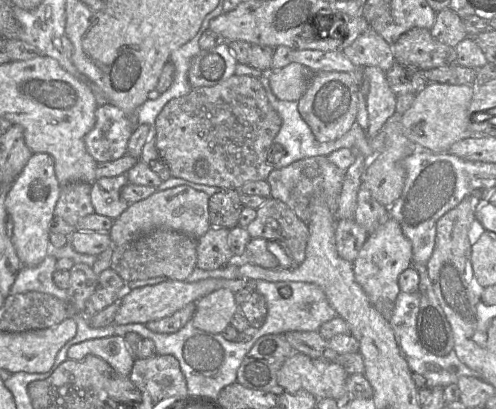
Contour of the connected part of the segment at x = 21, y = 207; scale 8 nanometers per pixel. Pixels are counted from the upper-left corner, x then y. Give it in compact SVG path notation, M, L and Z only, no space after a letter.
M47 153L33 154L22 172L11 184L6 197L6 210L12 218L13 244L22 266L36 266L50 254L50 222L60 196L61 186L56 178L54 160Z

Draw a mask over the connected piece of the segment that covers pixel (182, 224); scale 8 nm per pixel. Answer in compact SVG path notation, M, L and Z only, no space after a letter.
M181 185L157 191L133 204L130 204L114 221L109 235L112 247L124 246L136 238L156 229L170 229L189 235L196 240L211 227L209 222L209 195L194 188Z

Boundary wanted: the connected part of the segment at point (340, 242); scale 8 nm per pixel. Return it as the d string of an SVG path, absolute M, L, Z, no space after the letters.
M336 218L335 242L339 256L353 263L366 242L368 234L355 219Z

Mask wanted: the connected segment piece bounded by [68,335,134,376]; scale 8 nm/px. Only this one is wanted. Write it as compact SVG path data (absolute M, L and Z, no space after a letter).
M123 336L84 341L73 345L68 351L70 360L81 360L87 355L100 357L122 376L130 376L134 365L134 356Z

